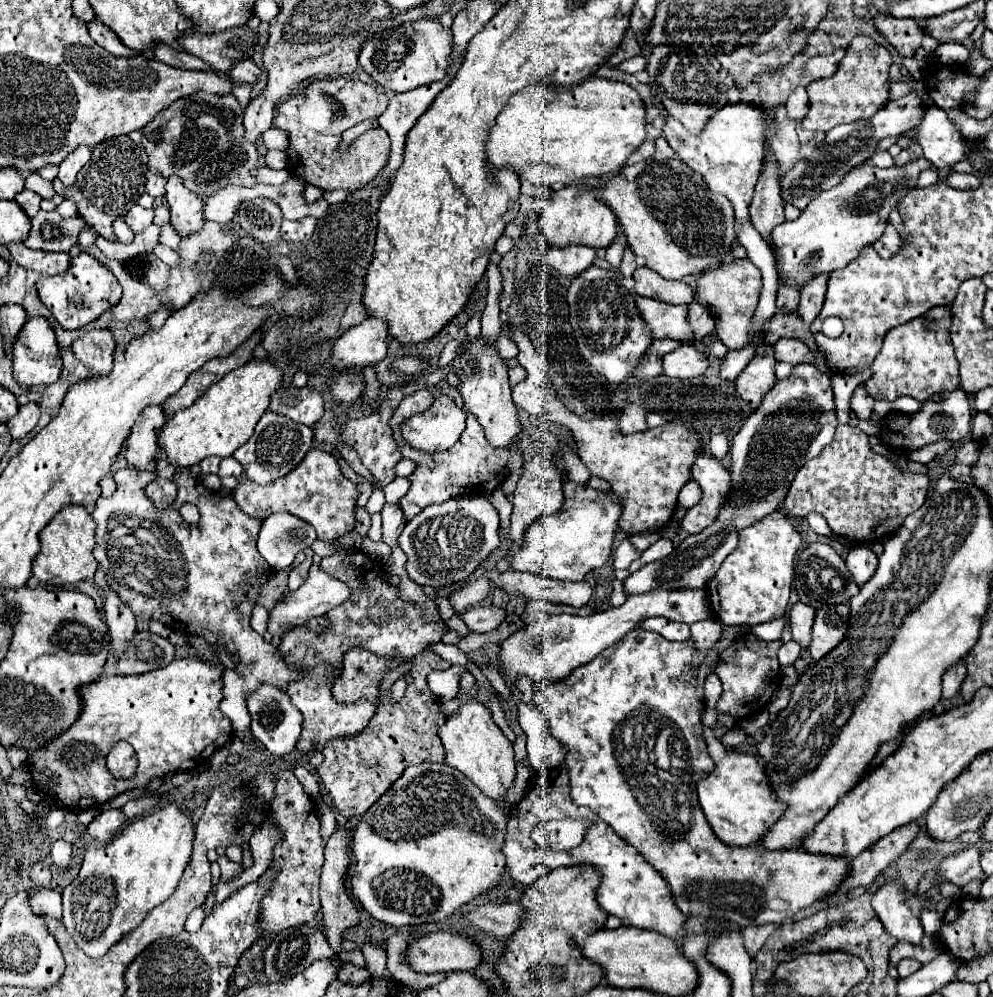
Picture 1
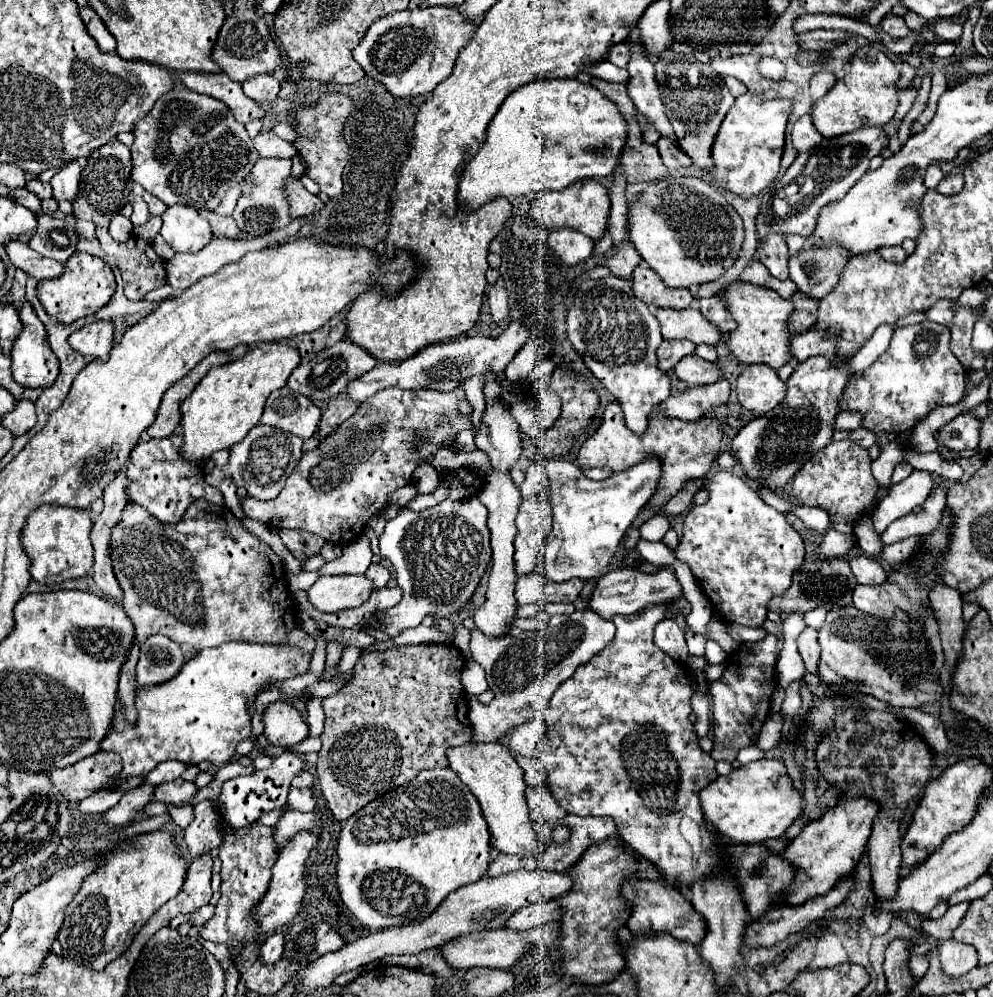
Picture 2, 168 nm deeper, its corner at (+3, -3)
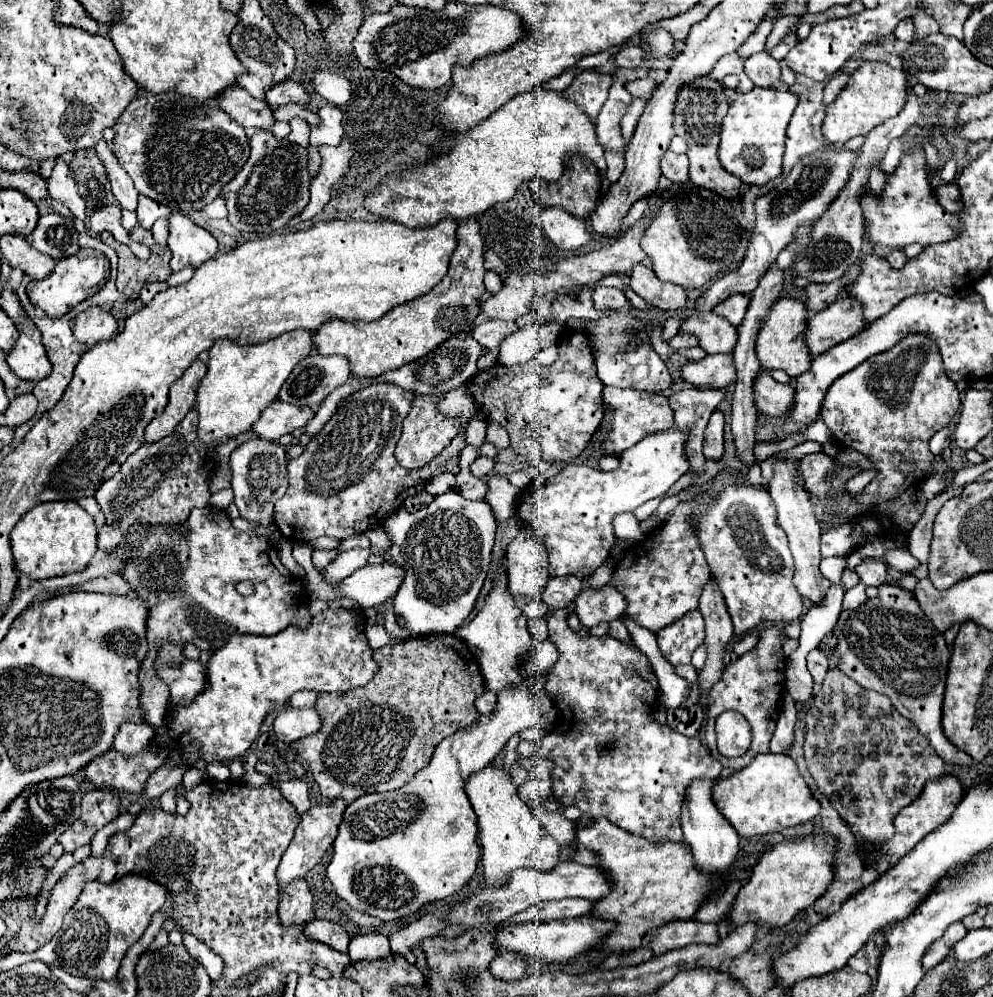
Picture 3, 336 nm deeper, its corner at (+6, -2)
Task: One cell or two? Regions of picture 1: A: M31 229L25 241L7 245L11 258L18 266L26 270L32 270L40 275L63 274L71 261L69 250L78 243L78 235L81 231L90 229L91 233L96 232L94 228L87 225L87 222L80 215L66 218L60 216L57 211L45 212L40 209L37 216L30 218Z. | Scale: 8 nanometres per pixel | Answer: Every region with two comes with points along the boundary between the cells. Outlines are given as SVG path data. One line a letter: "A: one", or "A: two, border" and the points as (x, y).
A: two, border (21, 243), (33, 249), (68, 252)

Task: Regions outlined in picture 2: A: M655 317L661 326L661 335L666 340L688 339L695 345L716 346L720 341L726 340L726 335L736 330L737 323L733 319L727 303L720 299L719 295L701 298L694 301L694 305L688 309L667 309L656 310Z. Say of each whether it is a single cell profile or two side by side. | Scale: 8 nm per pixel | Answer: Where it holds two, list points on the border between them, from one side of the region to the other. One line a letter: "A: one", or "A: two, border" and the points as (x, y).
A: two, border (692, 306), (696, 307), (726, 334)

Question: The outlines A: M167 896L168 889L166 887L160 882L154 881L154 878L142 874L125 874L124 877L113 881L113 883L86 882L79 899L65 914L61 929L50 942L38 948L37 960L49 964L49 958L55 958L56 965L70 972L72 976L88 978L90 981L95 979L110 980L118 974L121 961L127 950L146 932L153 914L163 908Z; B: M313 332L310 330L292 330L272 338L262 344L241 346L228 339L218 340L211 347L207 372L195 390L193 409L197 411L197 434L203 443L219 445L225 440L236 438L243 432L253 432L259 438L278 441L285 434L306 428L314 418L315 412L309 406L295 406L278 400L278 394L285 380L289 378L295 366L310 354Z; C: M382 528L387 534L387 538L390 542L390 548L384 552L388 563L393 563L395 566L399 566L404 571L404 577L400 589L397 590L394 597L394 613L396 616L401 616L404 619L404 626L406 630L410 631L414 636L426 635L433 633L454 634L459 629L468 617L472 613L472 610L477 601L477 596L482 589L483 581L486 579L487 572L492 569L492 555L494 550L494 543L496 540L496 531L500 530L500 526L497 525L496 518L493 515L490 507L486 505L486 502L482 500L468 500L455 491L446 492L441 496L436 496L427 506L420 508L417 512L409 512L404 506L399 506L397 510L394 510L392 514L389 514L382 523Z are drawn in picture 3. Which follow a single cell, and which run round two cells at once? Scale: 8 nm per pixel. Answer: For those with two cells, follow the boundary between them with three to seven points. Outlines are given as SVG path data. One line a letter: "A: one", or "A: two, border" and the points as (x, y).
A: one
B: two, border (277, 399), (274, 399), (261, 412), (252, 425), (251, 431)
C: one

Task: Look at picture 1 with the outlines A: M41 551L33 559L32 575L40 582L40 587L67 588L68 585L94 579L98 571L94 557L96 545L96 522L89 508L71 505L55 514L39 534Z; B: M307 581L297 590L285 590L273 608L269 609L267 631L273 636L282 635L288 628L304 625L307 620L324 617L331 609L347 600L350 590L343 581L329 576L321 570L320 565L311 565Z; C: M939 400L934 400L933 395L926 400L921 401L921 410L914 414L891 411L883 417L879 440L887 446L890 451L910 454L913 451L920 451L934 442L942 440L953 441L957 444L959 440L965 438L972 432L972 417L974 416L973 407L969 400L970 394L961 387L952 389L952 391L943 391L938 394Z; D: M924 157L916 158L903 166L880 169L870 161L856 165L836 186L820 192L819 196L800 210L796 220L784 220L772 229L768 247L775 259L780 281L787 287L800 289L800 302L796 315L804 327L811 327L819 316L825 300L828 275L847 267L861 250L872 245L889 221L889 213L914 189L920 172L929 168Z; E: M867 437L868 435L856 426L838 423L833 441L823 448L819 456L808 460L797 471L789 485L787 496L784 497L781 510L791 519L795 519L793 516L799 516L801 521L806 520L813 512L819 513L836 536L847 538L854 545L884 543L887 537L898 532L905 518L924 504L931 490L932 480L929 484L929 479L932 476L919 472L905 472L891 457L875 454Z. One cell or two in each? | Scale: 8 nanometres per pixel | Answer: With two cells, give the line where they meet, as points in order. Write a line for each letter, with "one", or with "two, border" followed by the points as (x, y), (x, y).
A: one
B: one
C: one
D: two, border (827, 275), (815, 275), (800, 289)
E: one

